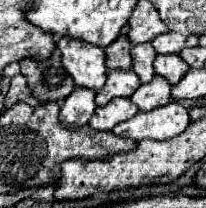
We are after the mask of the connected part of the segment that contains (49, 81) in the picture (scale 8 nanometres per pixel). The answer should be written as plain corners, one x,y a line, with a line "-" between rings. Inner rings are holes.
58,49
46,61
24,59
24,61
20,61
20,67
22,67
22,75
28,81
28,87
32,89
32,95
40,103
60,101
60,99
68,97
76,87
72,77
68,75
68,71
62,65

